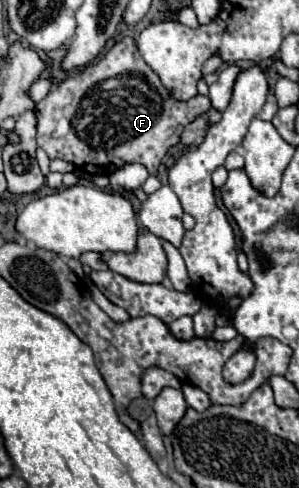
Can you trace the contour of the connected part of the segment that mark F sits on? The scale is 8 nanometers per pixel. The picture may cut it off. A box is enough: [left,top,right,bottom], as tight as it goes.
[35,36,211,176]

